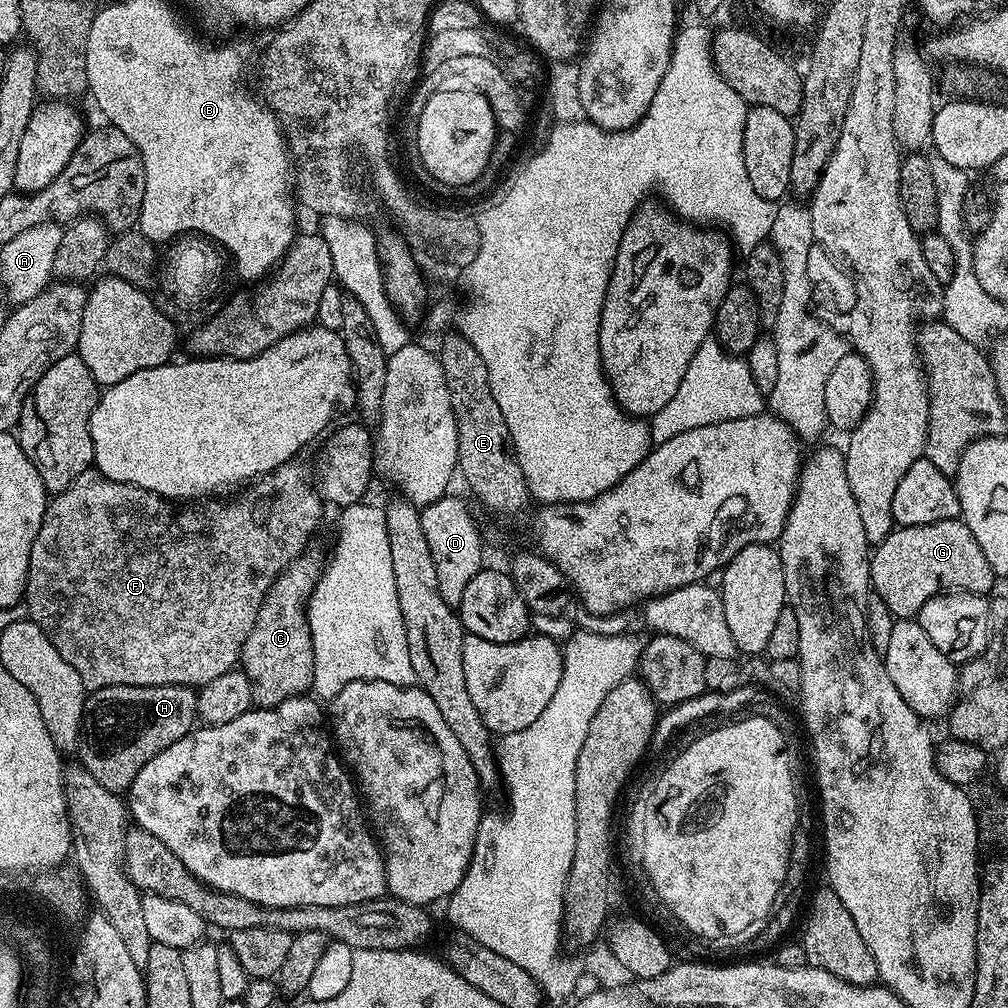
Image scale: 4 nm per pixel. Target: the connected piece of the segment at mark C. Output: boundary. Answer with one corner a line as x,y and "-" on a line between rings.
310,554
297,557
273,582
258,610
258,618
240,651
239,667
250,678
252,703
258,708
273,708
291,696
305,695
312,687
314,646
306,605
320,580
322,560

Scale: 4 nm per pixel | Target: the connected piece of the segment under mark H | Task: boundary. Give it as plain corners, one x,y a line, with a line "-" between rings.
106,685
104,689
89,691
85,698
84,713
81,718
79,763
87,772
94,774
94,778
98,778
98,782
106,790
117,794
127,793
138,770
142,770
142,766
150,762
154,754
162,754
166,746
174,746
178,738
193,731
198,720
196,694
195,687
186,685
142,686
141,688
136,685

